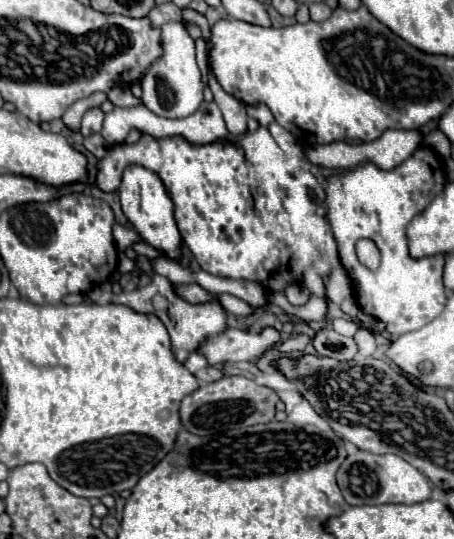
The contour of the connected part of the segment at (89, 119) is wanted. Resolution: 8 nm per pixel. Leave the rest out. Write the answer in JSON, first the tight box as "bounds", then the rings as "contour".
{"bounds":[80,108,104,136],"contour":[[[92,108],[90,112],[86,112],[82,116],[82,122],[80,122],[80,134],[82,136],[90,136],[94,132],[100,132],[102,130],[102,120],[104,120],[104,112],[100,108]]]}

